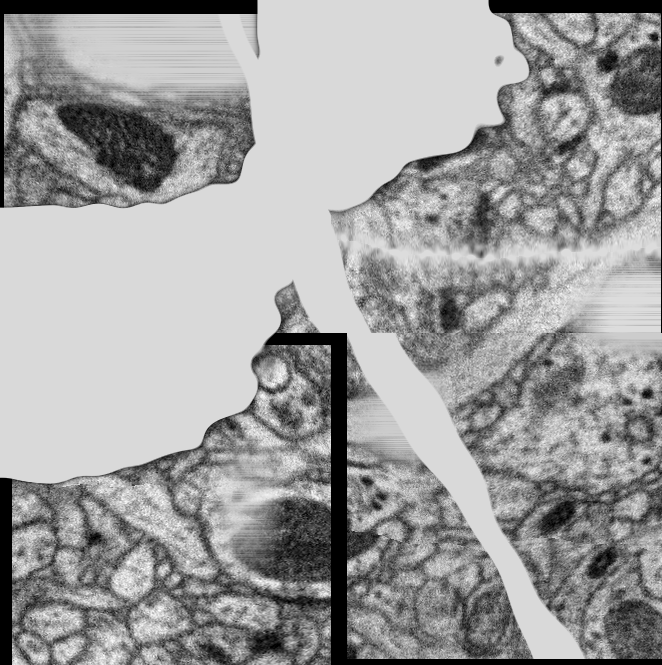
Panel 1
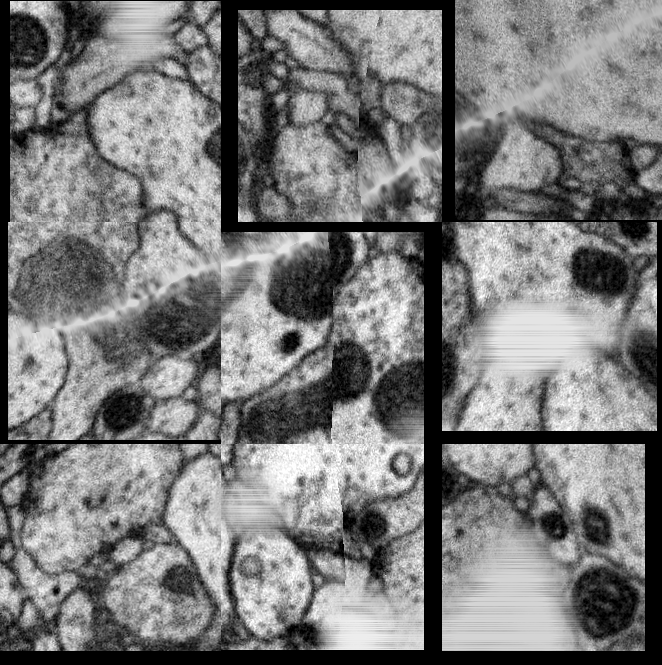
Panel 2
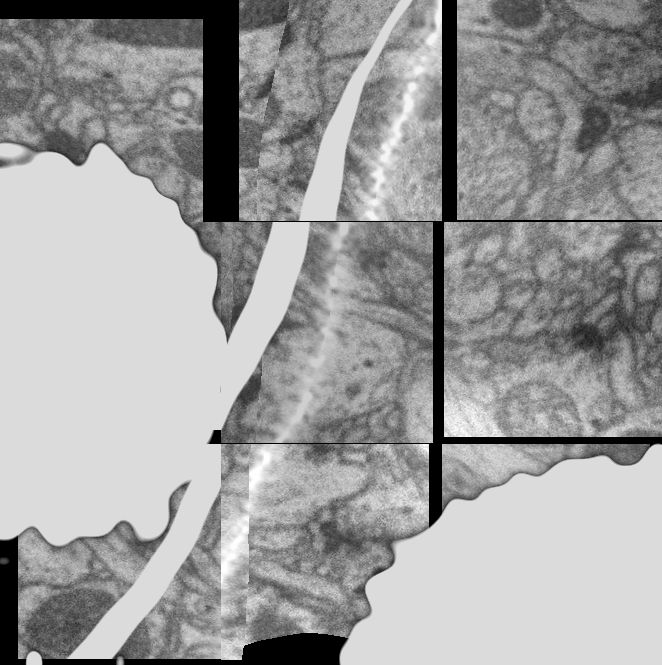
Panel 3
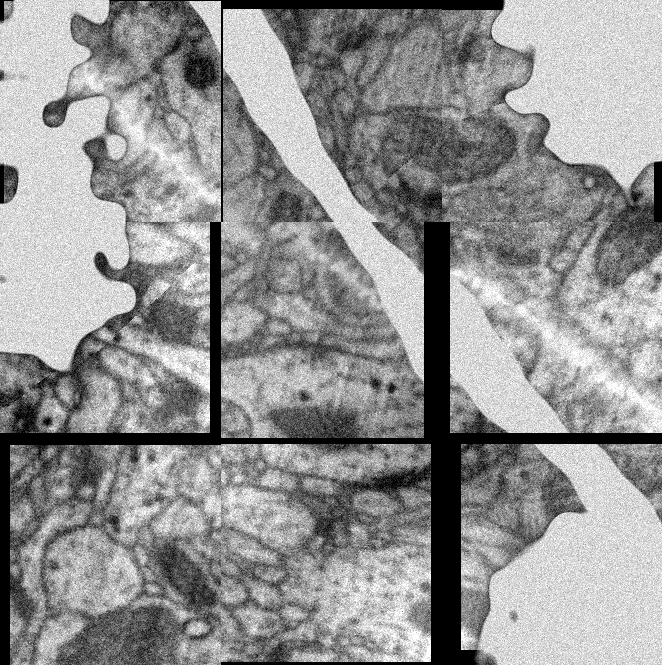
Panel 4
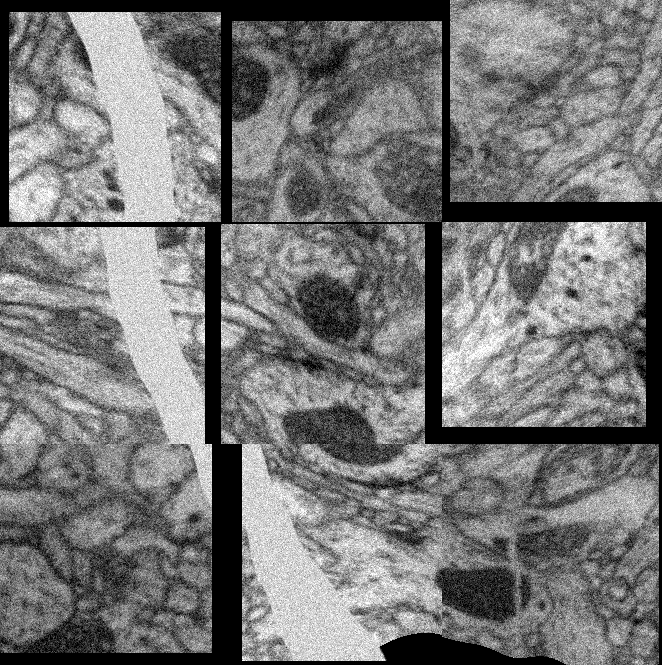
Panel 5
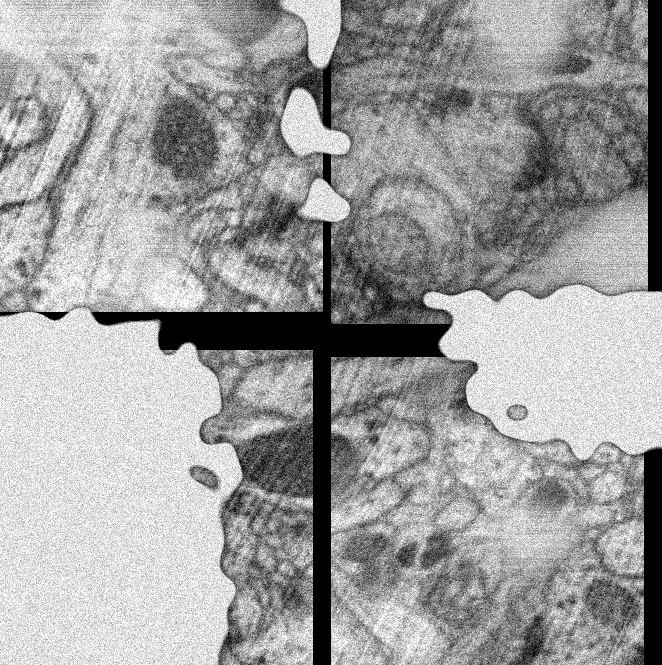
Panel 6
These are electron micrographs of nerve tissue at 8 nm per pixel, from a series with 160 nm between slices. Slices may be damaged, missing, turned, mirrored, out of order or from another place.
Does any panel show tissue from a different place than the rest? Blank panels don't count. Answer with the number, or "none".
2

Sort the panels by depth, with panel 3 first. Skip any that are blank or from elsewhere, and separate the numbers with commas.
3, 4, 5, 1, 6

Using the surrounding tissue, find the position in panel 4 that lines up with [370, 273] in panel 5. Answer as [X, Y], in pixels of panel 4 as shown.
[404, 223]

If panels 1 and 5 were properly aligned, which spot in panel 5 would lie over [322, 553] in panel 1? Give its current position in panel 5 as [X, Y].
[371, 448]

